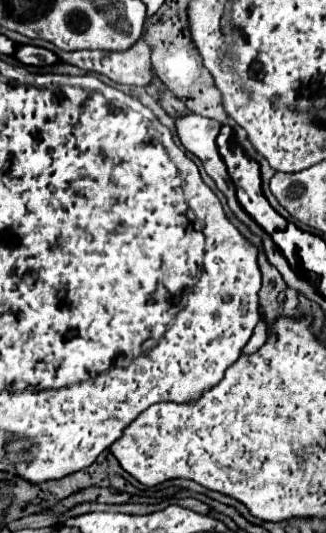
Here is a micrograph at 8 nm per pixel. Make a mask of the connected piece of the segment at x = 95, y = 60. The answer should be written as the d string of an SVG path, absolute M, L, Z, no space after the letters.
M139 38L125 52L105 52L105 50L81 50L81 52L63 52L55 46L49 46L63 62L79 66L87 72L97 72L111 78L117 84L127 86L149 86L153 82L151 66L151 46Z

